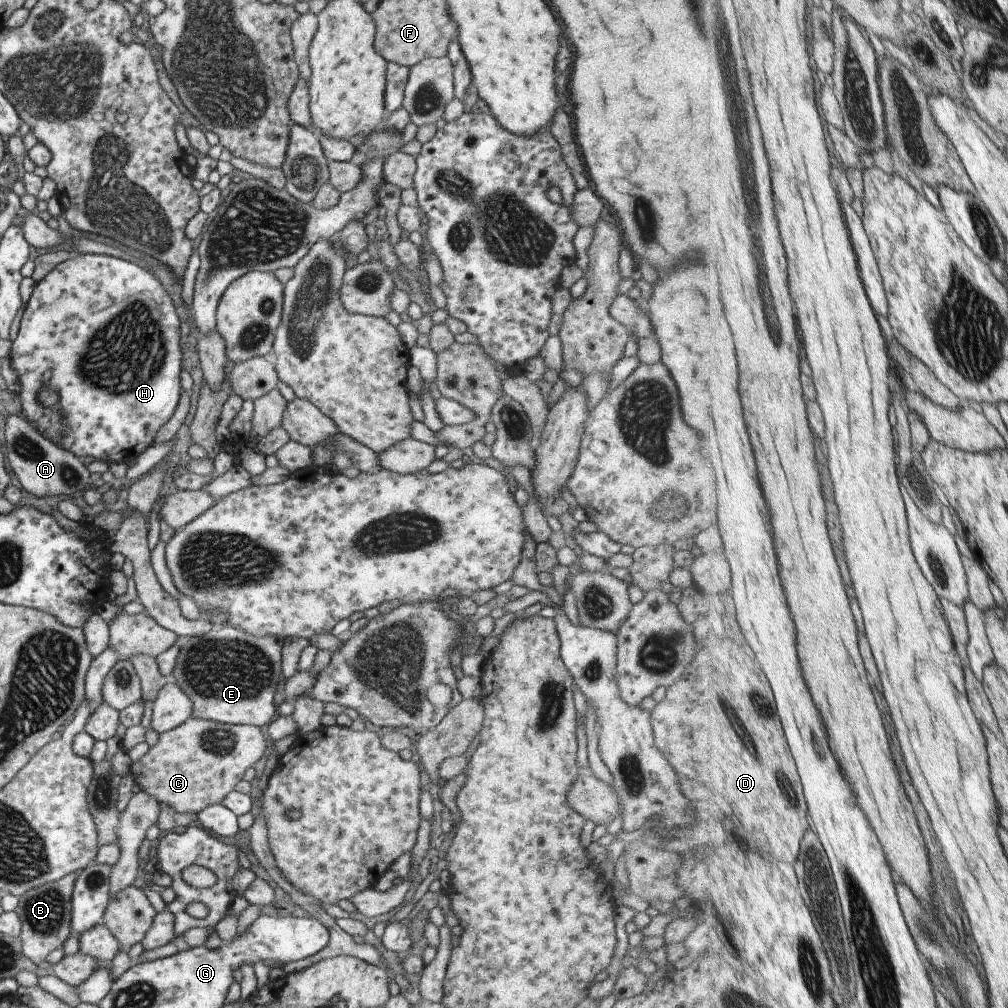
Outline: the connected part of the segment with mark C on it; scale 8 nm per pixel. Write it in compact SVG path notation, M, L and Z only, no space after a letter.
M189 717L183 724L158 734L157 742L149 747L144 756L130 762L130 774L141 792L155 798L158 804L165 804L179 814L197 812L205 807L220 804L225 794L234 790L243 772L263 756L265 750L264 730L253 725L231 725L210 720Z

